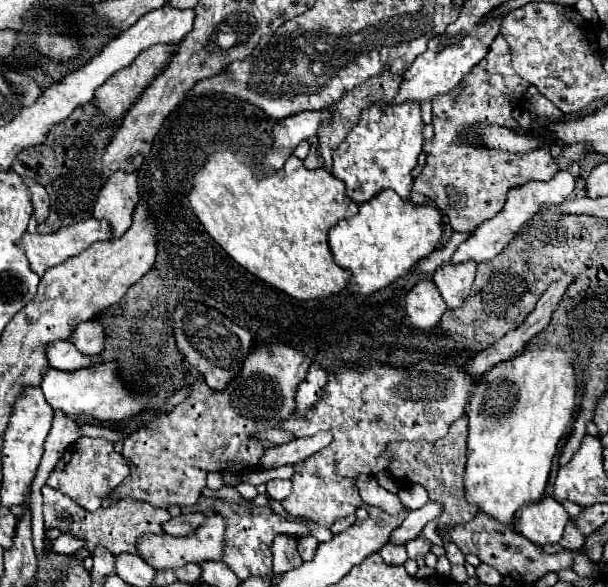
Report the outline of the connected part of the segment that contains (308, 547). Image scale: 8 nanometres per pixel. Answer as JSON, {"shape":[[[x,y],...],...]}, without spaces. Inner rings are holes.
{"shape":[[[302,536],[302,538],[298,538],[298,552],[300,552],[302,560],[312,560],[316,546],[318,546],[318,540],[314,536]]]}

